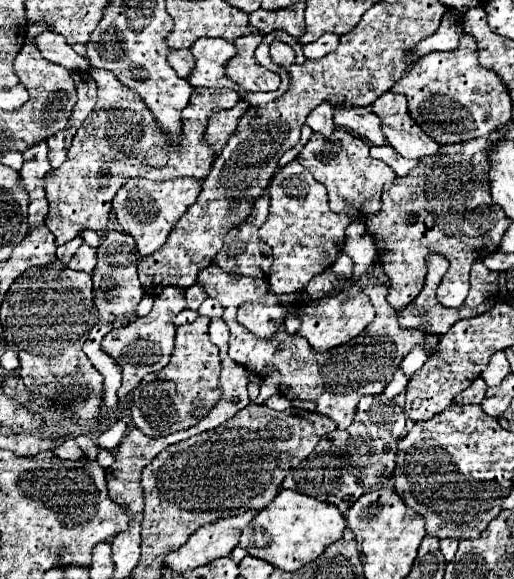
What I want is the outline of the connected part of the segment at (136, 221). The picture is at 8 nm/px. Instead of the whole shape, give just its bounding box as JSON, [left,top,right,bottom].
[112,178,202,256]

